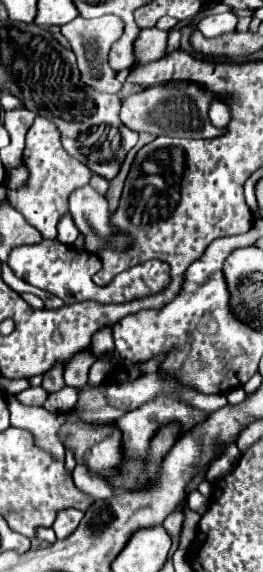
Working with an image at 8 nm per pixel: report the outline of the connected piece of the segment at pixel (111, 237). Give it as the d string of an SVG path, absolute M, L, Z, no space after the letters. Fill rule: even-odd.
M90 185L72 193L70 215L84 237L86 251L128 251L132 247L132 237L110 223L112 211L106 205L106 197L94 191Z

